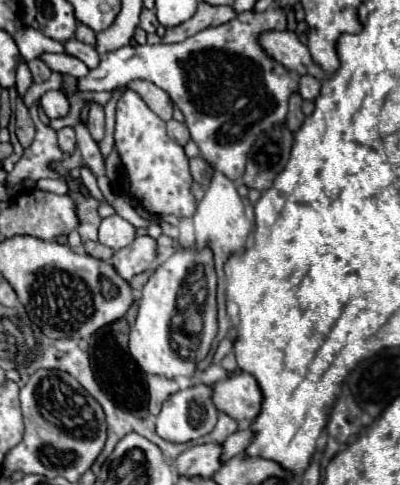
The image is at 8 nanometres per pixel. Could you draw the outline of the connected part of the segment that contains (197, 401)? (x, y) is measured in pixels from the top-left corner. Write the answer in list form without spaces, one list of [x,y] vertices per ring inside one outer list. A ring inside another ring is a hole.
[[[195,384],[191,388],[175,392],[163,404],[163,408],[155,420],[157,434],[169,442],[191,442],[191,440],[197,440],[197,438],[209,434],[215,428],[215,422],[219,416],[219,410],[213,406],[211,394],[213,394],[213,388],[207,384]]]

